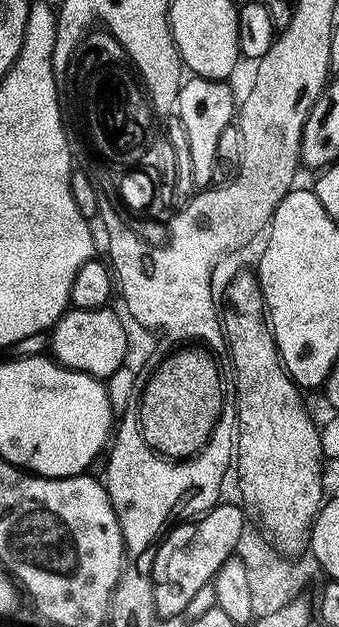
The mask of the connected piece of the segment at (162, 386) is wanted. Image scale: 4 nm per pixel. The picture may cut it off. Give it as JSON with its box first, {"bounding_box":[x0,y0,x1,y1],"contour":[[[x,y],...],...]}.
{"bounding_box":[141,346,226,461],"contour":[[[200,346],[180,351],[184,350],[155,369],[141,406],[146,442],[157,455],[172,461],[190,460],[207,447],[226,399],[226,380],[220,377],[217,357]]]}

